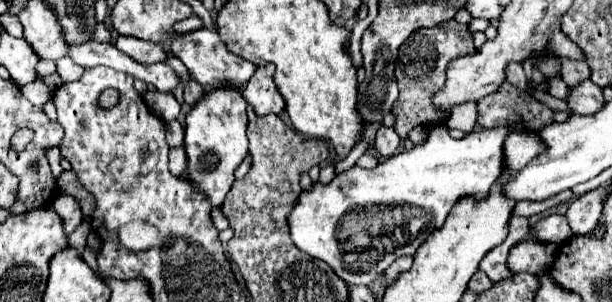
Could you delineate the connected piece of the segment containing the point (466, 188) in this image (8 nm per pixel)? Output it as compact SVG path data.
M438 125L430 131L428 141L414 145L408 151L384 159L376 169L350 167L338 173L328 185L316 181L308 191L302 191L288 215L290 237L294 245L326 261L348 285L370 285L384 275L384 271L402 255L414 255L422 241L438 227L442 227L452 205L464 197L474 195L476 199L486 197L490 185L500 177L502 171L502 141L506 127L484 129L466 133L462 139L452 139L446 125Z

